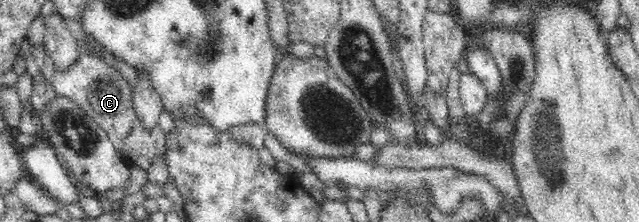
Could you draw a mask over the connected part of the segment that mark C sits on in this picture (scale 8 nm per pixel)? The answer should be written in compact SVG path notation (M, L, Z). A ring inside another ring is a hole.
M86 51L80 53L67 67L55 68L52 86L57 96L67 97L77 103L106 132L118 155L130 169L141 168L147 172L158 157L164 159L165 133L159 123L153 124L151 128L143 125L135 112L134 96L127 79L115 67L107 64L103 57Z

